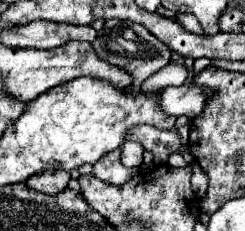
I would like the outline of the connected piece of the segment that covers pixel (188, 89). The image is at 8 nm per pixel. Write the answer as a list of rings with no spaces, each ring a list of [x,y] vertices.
[[[196,84],[166,86],[158,92],[158,104],[160,110],[168,116],[196,118],[202,112],[208,94],[210,94],[208,88],[200,88]]]

